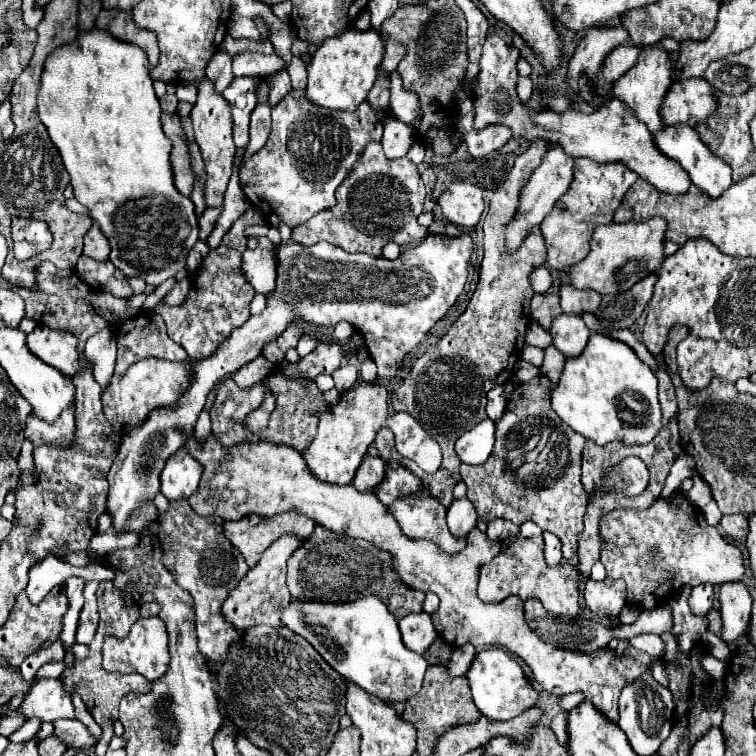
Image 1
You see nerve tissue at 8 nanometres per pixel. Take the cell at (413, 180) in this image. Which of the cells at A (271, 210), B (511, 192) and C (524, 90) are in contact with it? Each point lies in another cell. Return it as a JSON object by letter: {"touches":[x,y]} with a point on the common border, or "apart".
{"A":{"touches":[338,186]},"B":"apart","C":"apart"}

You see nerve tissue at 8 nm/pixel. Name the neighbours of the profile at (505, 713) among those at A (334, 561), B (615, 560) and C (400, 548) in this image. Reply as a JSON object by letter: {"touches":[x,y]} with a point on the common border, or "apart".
{"A":"apart","B":"apart","C":{"touches":[493,647]}}

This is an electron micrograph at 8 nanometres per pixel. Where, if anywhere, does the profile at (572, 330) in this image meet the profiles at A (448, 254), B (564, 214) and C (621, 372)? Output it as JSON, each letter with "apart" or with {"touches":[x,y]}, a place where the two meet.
{"A":"apart","B":"apart","C":{"touches":[583,349]}}

